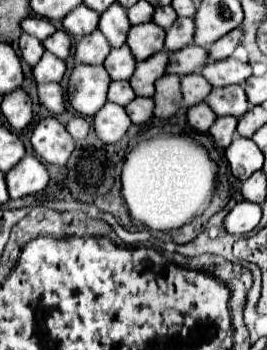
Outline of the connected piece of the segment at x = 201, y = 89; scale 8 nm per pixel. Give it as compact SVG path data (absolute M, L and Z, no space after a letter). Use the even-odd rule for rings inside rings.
M187 74L181 76L181 92L183 92L183 104L185 108L189 108L207 98L207 94L211 92L211 84L201 74Z

